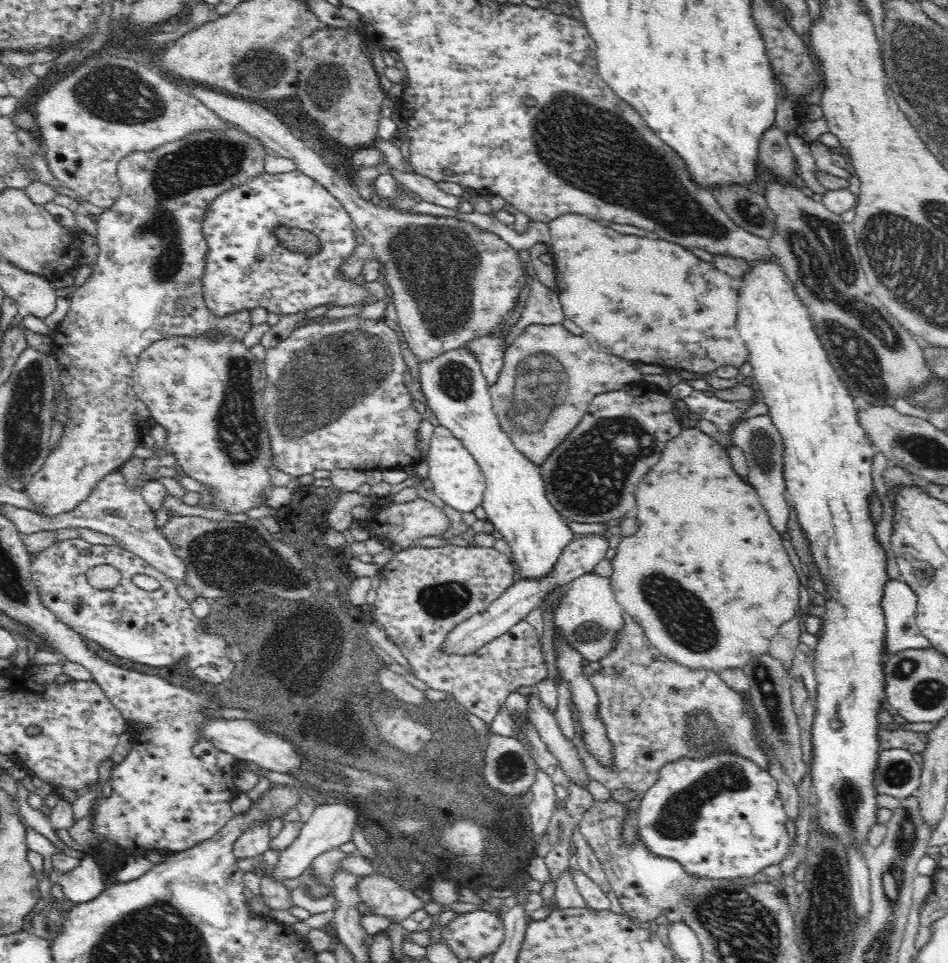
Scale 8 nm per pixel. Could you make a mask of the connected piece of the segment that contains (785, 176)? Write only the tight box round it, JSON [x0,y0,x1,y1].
[758,125,796,183]

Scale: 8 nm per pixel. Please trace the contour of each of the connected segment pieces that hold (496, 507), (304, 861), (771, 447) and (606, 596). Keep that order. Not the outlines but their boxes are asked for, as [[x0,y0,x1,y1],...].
[[418,348,573,580],[268,803,360,880],[729,416,788,524],[550,572,622,650]]

